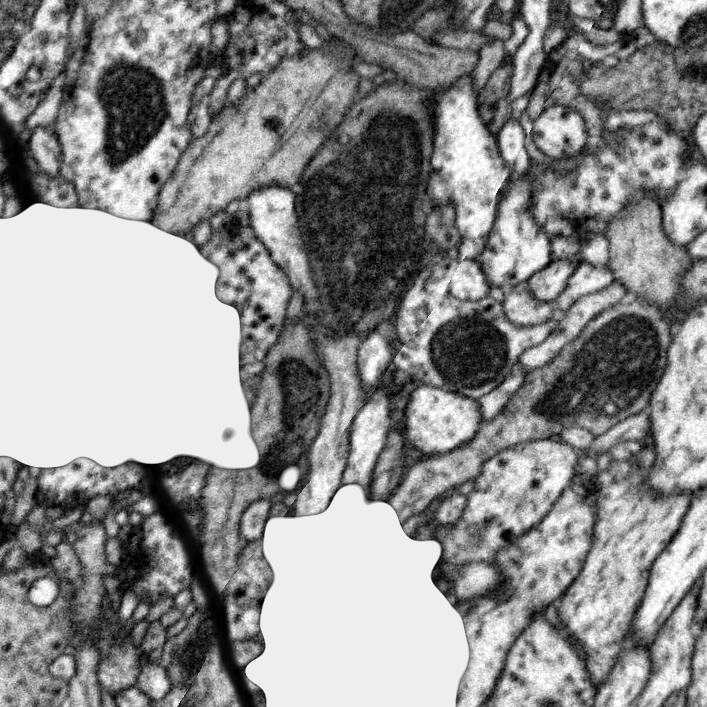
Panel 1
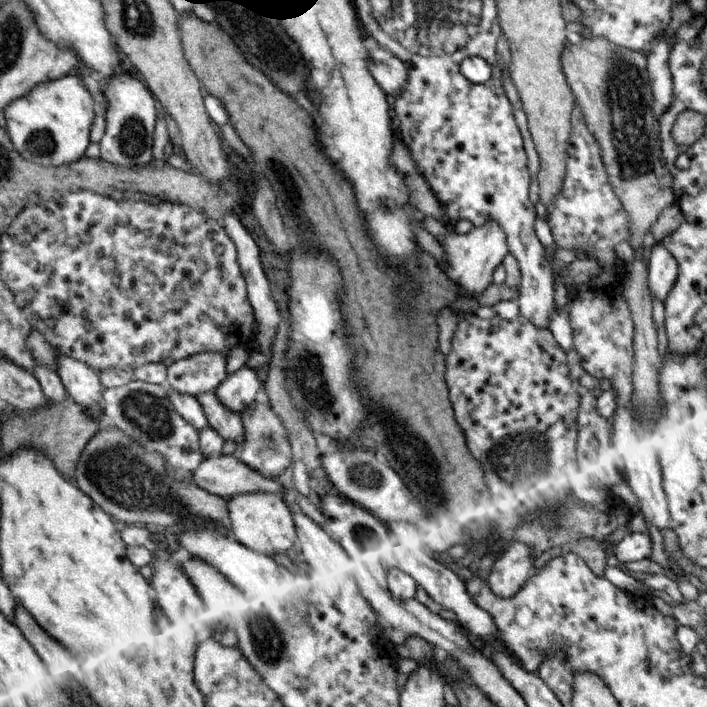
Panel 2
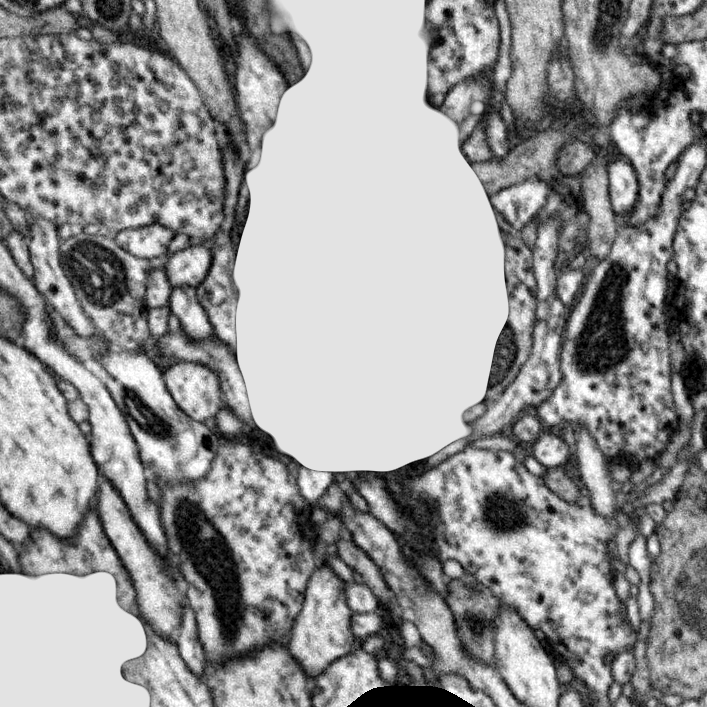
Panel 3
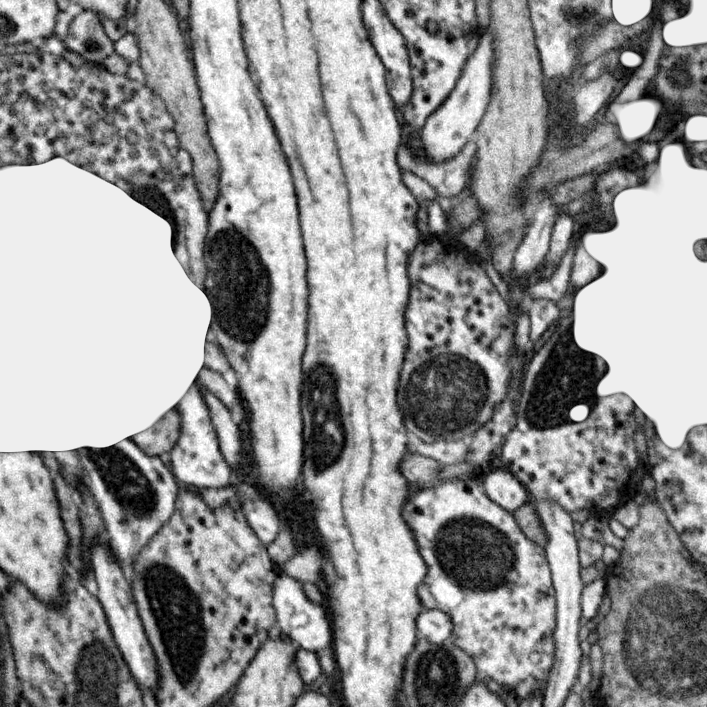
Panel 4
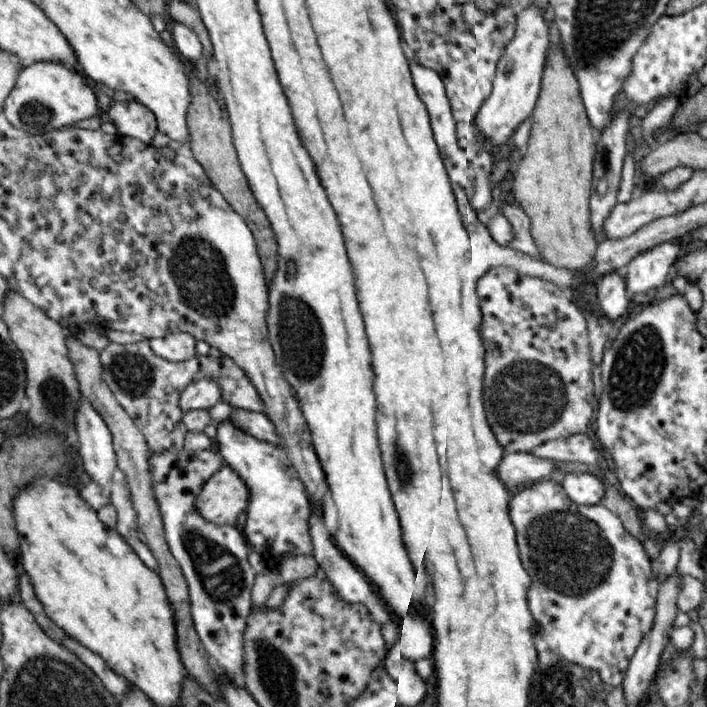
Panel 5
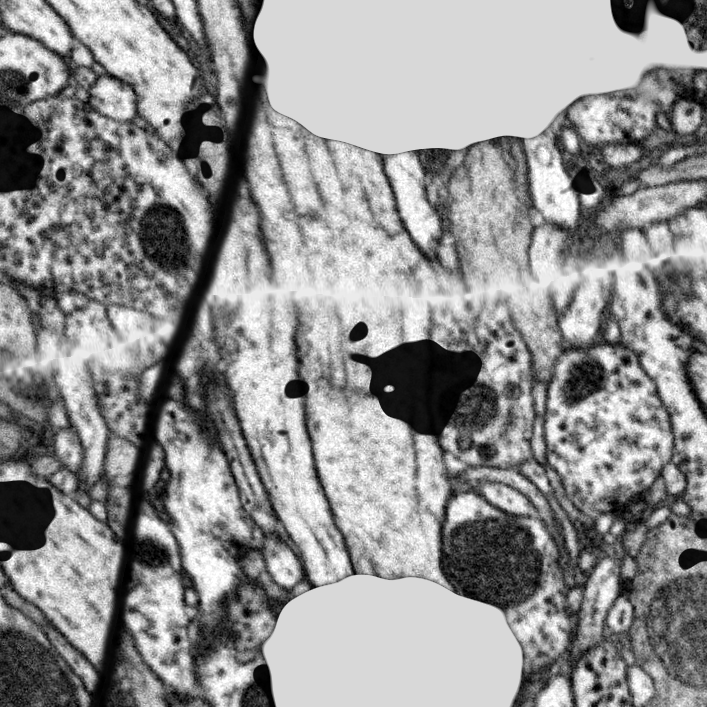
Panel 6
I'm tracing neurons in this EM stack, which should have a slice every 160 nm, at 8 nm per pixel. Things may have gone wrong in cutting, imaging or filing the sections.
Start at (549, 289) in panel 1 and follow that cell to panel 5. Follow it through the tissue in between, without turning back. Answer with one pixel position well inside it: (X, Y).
(278, 525)

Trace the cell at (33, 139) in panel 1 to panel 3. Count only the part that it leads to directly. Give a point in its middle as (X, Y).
(623, 182)

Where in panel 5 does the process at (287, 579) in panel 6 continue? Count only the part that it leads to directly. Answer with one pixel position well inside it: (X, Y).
(351, 583)

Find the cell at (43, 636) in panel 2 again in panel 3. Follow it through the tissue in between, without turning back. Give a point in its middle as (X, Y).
(10, 528)

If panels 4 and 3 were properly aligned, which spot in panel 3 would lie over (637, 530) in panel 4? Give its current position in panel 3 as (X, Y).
(673, 479)

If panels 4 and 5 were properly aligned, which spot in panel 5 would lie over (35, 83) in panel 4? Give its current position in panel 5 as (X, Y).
(82, 160)

